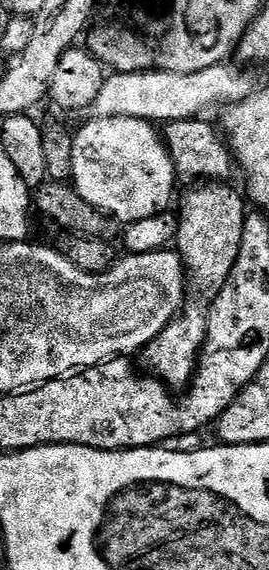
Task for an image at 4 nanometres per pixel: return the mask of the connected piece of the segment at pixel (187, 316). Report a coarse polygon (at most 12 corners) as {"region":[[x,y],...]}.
{"region":[[225,182],[181,200],[185,302],[143,349],[173,390],[193,379],[239,258],[247,200]]}

